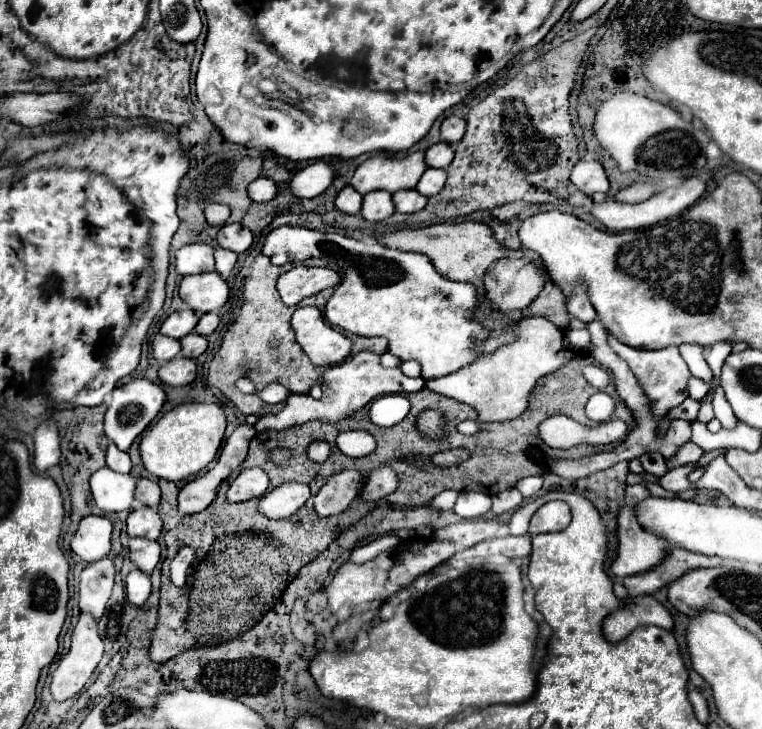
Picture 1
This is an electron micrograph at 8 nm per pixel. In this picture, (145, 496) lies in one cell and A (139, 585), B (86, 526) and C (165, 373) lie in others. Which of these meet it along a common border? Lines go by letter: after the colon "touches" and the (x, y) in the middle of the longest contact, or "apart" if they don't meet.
A: apart
B: apart
C: apart

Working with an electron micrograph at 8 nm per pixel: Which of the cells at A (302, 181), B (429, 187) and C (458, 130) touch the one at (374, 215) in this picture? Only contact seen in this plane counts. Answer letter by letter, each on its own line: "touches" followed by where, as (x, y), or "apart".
A: apart
B: apart
C: apart

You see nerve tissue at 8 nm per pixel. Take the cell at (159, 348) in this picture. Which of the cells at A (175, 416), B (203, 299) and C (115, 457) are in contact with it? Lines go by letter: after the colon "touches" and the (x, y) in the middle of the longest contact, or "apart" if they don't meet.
A: apart
B: apart
C: apart

